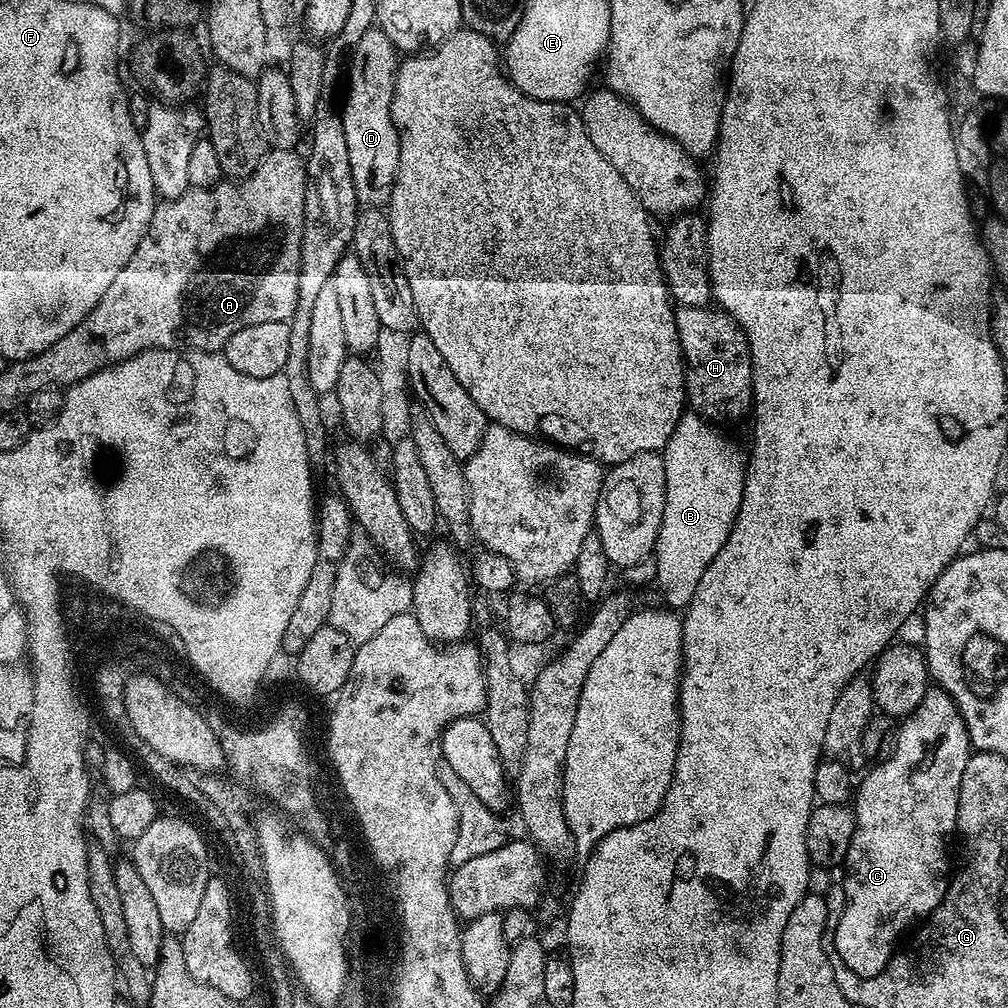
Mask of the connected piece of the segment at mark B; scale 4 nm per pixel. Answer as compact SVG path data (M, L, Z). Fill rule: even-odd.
M691 410L685 411L678 426L674 428L674 434L670 436L670 442L662 450L666 478L665 510L654 551L657 566L655 583L660 584L664 591L663 603L672 610L687 608L694 598L698 582L702 582L702 574L706 574L706 566L714 562L718 550L722 550L742 502L746 475L745 457L740 457L739 450L716 428L719 427L713 426L703 416L698 416Z

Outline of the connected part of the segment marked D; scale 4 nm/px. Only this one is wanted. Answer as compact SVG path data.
M379 26L368 28L354 48L360 52L388 52L385 56L351 57L351 67L346 72L348 93L344 96L344 108L342 106L339 113L342 129L345 130L350 174L353 175L359 203L383 209L392 198L400 153L400 133L392 121L392 82L398 56L393 51L390 38Z

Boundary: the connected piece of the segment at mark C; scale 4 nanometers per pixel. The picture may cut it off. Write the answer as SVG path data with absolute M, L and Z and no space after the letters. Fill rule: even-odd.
M939 686L929 687L927 694L922 698L922 702L915 708L909 716L903 717L896 734L896 747L892 749L892 756L888 760L881 760L864 776L864 781L859 781L858 787L854 792L854 811L856 813L856 825L854 826L854 838L850 842L850 850L846 861L848 868L848 877L842 881L844 889L844 909L842 910L842 922L838 922L838 930L830 938L831 947L838 950L838 955L842 957L842 962L854 970L854 974L859 976L876 976L883 968L890 963L894 953L897 951L896 943L900 940L900 935L911 929L917 922L923 921L932 915L942 902L942 898L948 892L950 883L950 868L948 872L948 835L957 831L956 819L958 818L958 794L960 793L960 783L962 774L966 770L966 762L972 755L974 749L968 731L966 722L958 710L958 706L952 700L949 692L945 692Z

